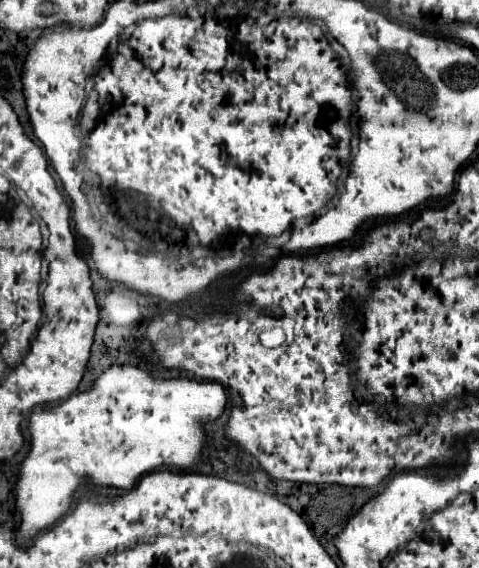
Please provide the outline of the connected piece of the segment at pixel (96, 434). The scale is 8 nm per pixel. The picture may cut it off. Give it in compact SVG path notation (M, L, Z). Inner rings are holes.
M112 365L108 367L94 383L92 391L86 391L86 393L78 393L78 395L72 395L70 399L66 399L62 405L54 407L54 409L40 409L36 411L32 417L30 417L30 435L32 435L32 449L26 457L26 463L22 463L20 467L20 481L18 481L18 487L16 487L16 507L20 509L22 513L22 523L20 523L20 529L16 533L18 541L26 541L28 537L36 535L40 529L46 529L50 527L54 521L58 521L70 507L72 499L74 499L74 491L80 489L80 485L100 485L100 487L116 487L116 489L132 489L136 479L146 473L146 471L156 471L156 469L170 469L170 467L176 467L176 469L190 469L196 461L200 461L202 457L202 447L208 439L206 431L204 431L204 423L206 421L214 421L222 415L226 407L226 391L220 383L212 383L212 381L194 381L194 379L154 379L150 377L146 371L138 369L138 367L132 367L132 365Z

